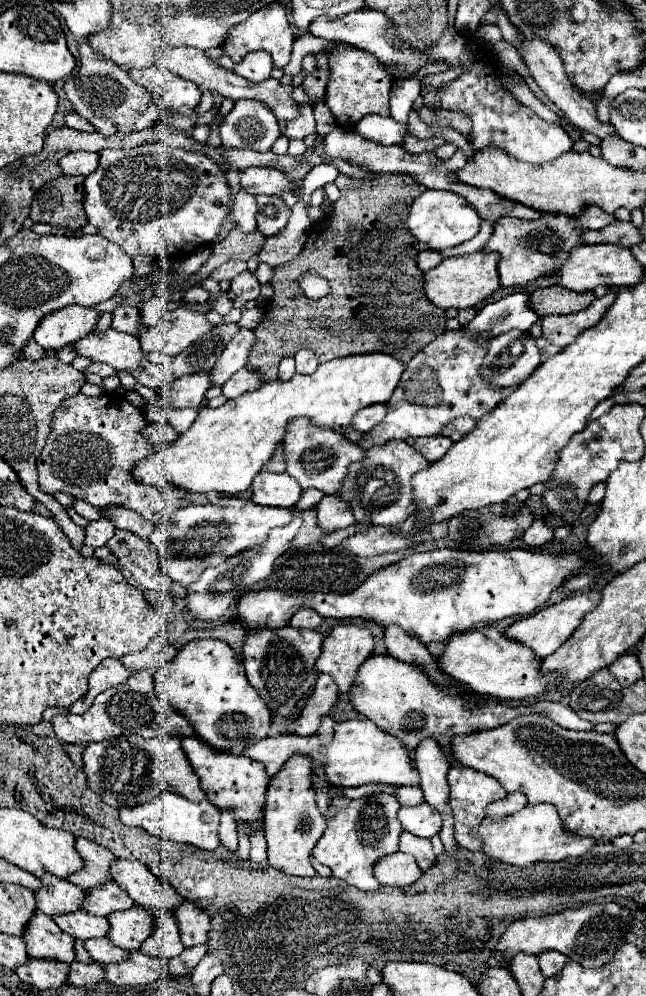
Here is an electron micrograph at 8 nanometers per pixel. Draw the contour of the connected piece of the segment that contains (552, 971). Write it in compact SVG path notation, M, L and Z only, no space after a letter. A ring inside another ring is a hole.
M543 952L537 956L539 960L539 966L541 966L541 972L543 976L555 976L559 970L563 970L563 966L569 962L567 956L563 956L561 952Z

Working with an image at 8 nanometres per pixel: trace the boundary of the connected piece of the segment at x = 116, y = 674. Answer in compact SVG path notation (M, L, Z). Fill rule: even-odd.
M107 658L103 660L89 676L89 690L83 698L79 698L73 706L71 706L71 712L73 714L83 714L89 710L91 702L107 688L111 686L117 686L121 682L125 682L129 676L133 676L135 672L131 668L125 668L123 662L119 658Z

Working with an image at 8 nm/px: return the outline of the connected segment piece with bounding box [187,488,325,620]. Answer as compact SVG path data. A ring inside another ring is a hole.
M315 488L303 490L301 498L297 502L295 518L287 526L273 528L269 532L267 540L263 544L259 544L259 548L247 548L247 552L239 552L239 554L231 556L229 560L225 560L223 564L219 564L215 568L207 568L203 572L203 576L199 576L197 582L193 582L193 584L187 586L187 608L191 612L195 612L197 618L201 618L201 620L219 620L221 616L225 616L225 612L237 602L237 598L241 596L241 592L247 586L265 580L271 574L275 558L279 558L279 556L283 556L285 552L291 550L291 540L297 536L297 532L301 528L301 516L299 516L299 512L303 512L307 508L315 508L323 496L325 494L319 492L319 490L315 490Z

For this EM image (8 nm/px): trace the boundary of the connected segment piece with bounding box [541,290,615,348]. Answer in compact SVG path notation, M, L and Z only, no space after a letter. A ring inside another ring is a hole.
M611 290L603 298L597 298L587 310L581 310L577 314L545 316L541 320L543 338L547 340L547 344L559 346L559 348L569 346L583 330L591 328L593 324L597 324L601 320L601 316L607 312L607 308L611 306L613 300L615 300L615 292Z

